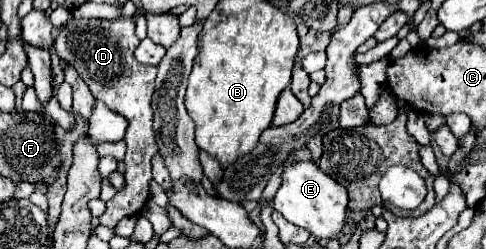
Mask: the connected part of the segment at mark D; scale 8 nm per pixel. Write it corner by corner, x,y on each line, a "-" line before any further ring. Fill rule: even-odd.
119,18
119,20
69,20
57,34
55,34
55,50
57,54
75,70
81,74
81,78
87,82
91,94
105,102
113,112
119,112
127,118
129,128
125,134
127,142
127,154
125,154
125,186
107,202
105,214
99,218
99,222
107,228
115,228
119,220
125,216
141,214
149,200
151,190
151,160
157,154
155,136
151,130
151,98
155,92
155,66
143,66
135,60
133,52
139,44
139,38
135,34
135,22
131,18

